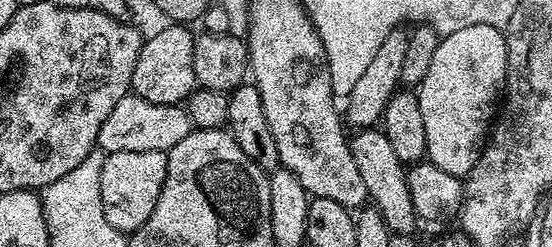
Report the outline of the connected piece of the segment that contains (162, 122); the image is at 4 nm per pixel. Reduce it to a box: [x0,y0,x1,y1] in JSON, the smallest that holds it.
[96,95,193,154]

